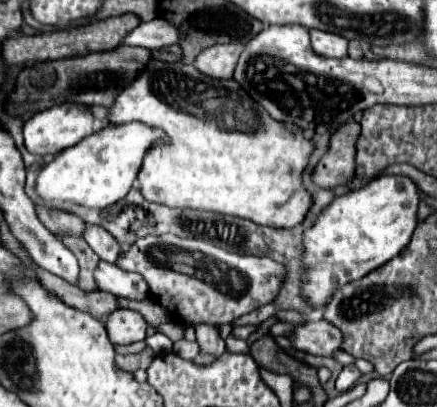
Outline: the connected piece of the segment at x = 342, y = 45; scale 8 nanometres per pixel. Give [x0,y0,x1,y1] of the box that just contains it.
[309,29,347,59]

